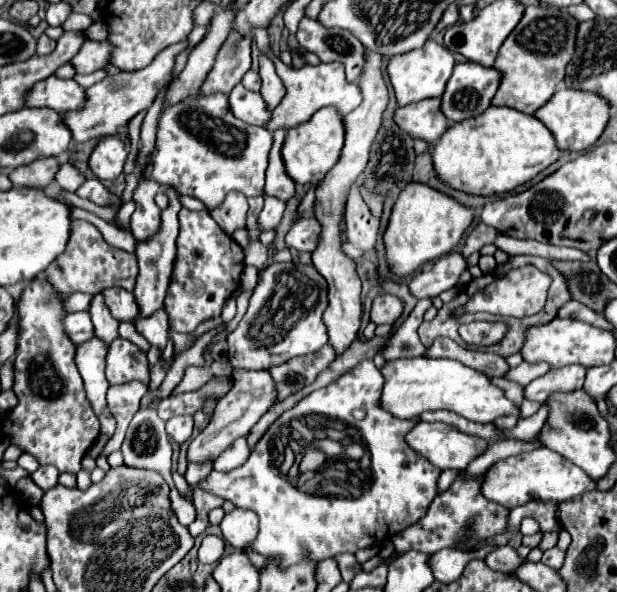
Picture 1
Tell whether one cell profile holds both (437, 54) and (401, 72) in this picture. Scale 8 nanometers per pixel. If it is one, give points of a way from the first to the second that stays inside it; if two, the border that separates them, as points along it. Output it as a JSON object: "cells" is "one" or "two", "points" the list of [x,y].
{"cells":"one","points":[[403,74]]}

